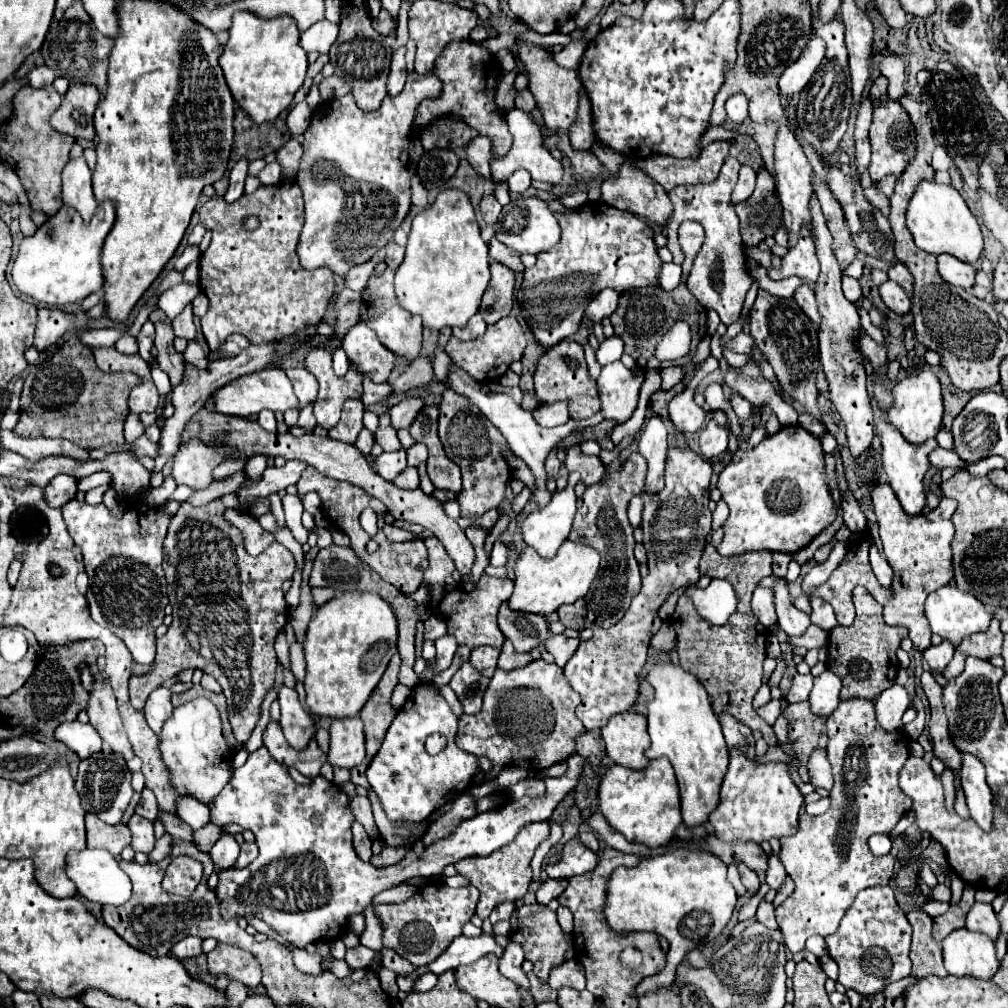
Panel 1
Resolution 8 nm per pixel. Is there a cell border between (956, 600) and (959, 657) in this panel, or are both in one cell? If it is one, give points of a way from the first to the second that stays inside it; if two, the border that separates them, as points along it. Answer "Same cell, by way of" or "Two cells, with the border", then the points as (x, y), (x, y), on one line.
Two cells, with the border (955, 647), (959, 647), (960, 643), (966, 637), (972, 636), (973, 634), (979, 632), (987, 631), (988, 627), (991, 625), (991, 620), (994, 616)

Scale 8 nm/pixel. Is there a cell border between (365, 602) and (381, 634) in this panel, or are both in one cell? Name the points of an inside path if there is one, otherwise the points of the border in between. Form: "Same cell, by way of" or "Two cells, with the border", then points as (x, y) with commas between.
Same cell, by way of (374, 618)

